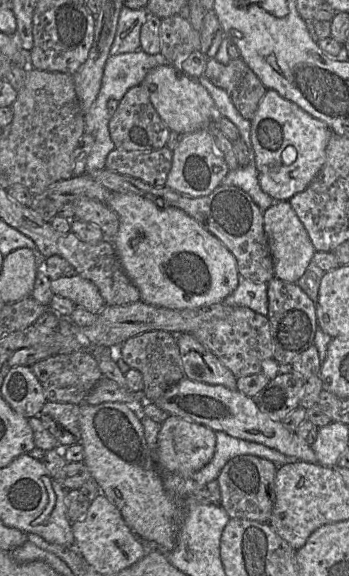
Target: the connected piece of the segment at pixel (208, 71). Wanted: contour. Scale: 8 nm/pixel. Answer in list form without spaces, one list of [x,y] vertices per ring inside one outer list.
[[[241,58],[226,65],[208,59],[203,76],[225,90],[241,116],[252,121],[267,89]]]

